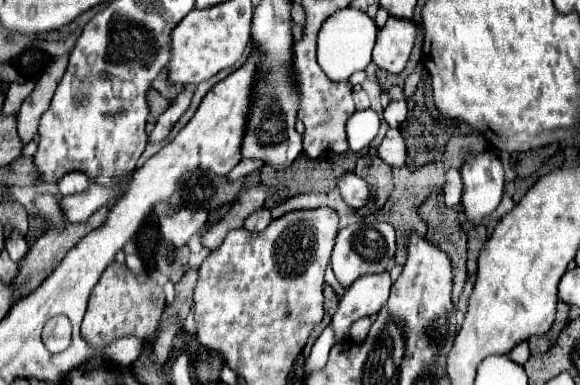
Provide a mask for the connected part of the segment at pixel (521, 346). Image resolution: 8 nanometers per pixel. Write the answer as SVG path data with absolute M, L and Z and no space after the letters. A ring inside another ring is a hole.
M522 341L522 343L518 343L510 353L508 353L508 357L512 359L512 361L518 361L518 365L524 365L526 361L528 361L528 357L530 357L530 347L528 347L528 341Z

